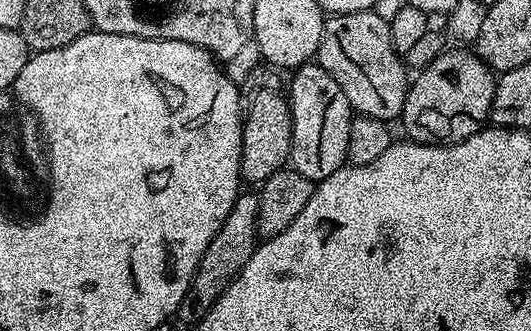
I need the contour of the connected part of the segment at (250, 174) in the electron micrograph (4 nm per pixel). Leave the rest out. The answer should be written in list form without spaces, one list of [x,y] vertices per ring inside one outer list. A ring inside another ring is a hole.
[[[257,90],[253,103],[248,103],[247,113],[241,127],[241,177],[246,183],[260,184],[266,182],[275,172],[286,169],[291,152],[291,132],[293,131],[293,109],[289,106],[289,99],[277,90]]]

